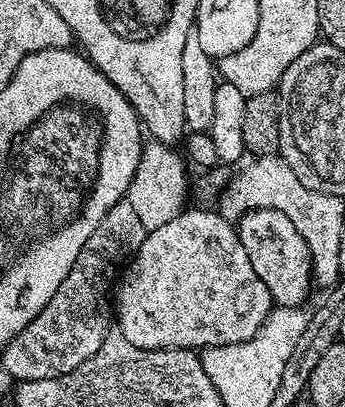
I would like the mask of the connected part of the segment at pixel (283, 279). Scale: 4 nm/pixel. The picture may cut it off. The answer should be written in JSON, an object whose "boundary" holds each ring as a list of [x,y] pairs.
{"boundary":[[[248,210],[236,223],[236,228],[243,248],[247,248],[251,268],[255,268],[259,280],[267,284],[267,292],[271,292],[274,303],[278,307],[300,307],[309,294],[309,278],[314,277],[314,272],[313,258],[295,224],[291,224],[283,212]]]}

